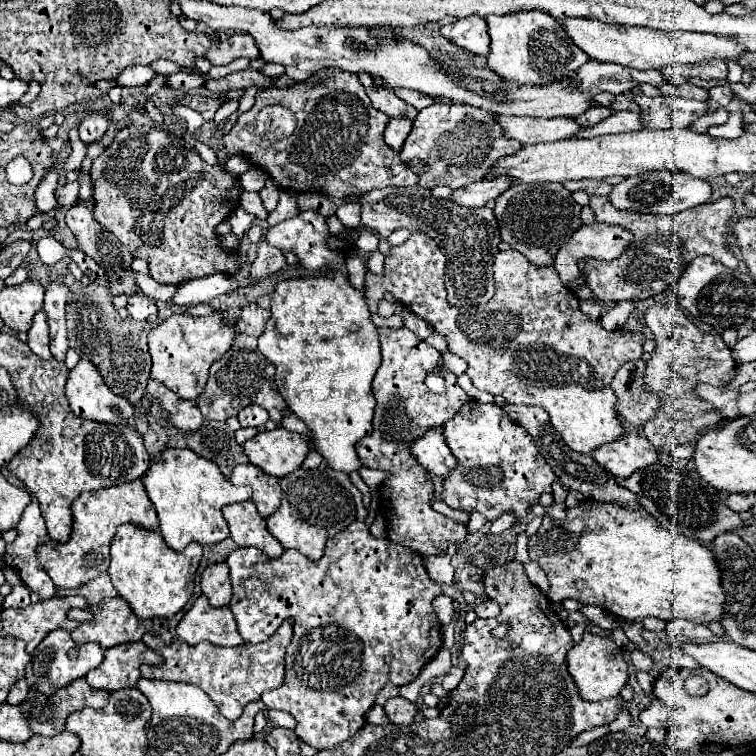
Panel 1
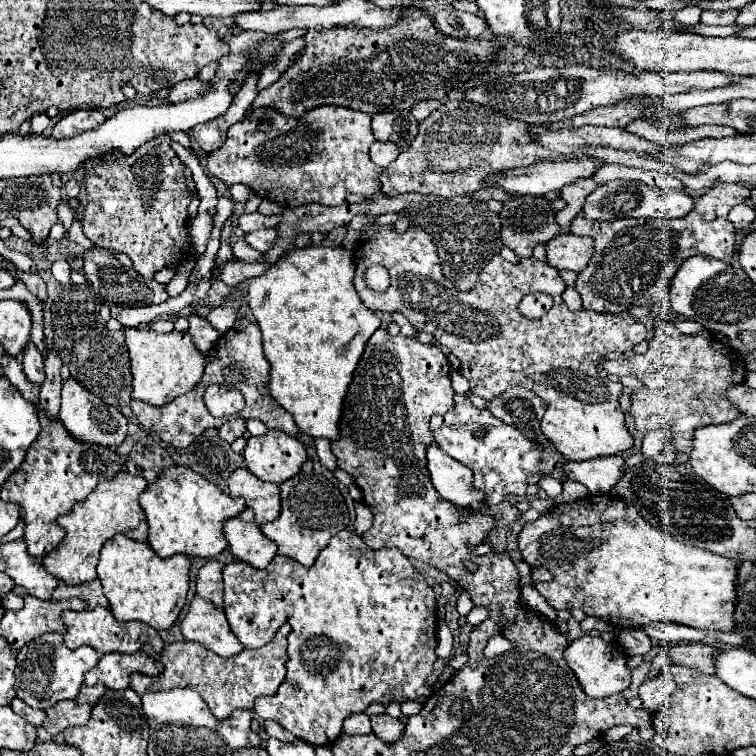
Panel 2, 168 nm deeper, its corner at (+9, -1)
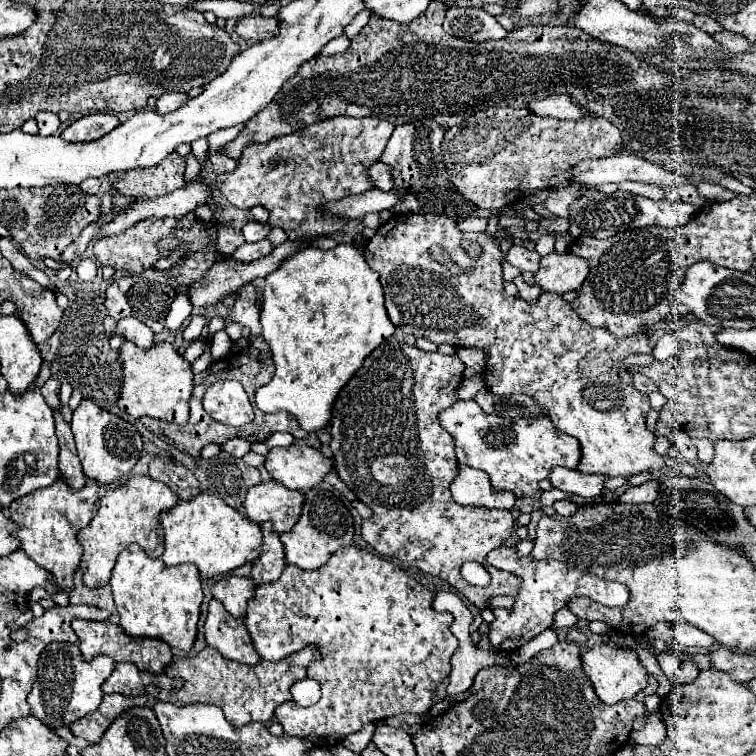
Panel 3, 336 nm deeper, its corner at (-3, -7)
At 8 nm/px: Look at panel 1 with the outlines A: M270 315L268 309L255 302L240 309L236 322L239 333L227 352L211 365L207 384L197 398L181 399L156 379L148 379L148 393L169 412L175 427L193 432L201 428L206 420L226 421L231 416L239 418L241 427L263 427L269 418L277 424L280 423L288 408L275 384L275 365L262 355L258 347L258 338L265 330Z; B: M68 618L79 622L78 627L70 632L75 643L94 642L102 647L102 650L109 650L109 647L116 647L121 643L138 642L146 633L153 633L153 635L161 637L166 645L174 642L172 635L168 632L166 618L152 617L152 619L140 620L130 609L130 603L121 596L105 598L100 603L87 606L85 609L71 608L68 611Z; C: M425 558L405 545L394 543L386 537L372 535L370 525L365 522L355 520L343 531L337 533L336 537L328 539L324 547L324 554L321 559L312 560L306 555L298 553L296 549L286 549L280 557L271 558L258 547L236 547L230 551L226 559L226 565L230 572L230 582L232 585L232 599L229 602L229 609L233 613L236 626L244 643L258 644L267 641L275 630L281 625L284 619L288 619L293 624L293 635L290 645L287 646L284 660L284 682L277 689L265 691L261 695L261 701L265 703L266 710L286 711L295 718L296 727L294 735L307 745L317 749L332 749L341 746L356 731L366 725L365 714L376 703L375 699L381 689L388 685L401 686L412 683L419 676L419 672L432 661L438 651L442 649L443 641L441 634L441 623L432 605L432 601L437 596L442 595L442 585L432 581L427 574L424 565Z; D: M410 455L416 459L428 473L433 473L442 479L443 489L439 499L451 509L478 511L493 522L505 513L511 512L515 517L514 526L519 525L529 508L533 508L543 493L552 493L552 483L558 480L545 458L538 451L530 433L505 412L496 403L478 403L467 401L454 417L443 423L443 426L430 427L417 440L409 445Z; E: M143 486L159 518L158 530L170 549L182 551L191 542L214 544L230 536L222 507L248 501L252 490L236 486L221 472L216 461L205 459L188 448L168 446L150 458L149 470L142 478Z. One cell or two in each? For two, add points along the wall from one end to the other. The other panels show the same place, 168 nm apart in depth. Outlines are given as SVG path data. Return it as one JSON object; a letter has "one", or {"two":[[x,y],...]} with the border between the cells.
{"A":{"two":[[235,415],[244,406],[256,404],[261,406],[269,417]]},"B":"one","C":"one","D":{"two":[[442,426],[444,441],[456,461],[456,464],[442,479]]},"E":"one"}

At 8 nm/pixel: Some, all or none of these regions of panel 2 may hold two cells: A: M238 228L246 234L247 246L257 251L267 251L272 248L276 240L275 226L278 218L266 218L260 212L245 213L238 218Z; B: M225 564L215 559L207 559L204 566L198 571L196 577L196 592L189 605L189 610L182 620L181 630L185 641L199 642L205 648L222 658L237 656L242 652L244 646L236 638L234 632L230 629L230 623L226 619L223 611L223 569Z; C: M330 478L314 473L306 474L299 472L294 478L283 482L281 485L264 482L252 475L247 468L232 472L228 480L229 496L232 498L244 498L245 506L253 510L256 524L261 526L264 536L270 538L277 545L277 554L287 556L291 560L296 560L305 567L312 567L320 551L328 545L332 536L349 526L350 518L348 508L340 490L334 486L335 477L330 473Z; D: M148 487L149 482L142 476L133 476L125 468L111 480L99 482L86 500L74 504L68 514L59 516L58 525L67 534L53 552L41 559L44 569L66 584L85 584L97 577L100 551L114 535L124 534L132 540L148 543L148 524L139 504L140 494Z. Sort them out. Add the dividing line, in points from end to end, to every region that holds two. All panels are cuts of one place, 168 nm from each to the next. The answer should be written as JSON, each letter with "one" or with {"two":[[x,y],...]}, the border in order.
{"A":{"two":[[274,228],[256,229],[246,234]]},"B":{"two":[[196,595],[204,597],[222,609]]},"C":{"two":[[280,485],[279,515],[276,519],[261,526]]},"D":"one"}

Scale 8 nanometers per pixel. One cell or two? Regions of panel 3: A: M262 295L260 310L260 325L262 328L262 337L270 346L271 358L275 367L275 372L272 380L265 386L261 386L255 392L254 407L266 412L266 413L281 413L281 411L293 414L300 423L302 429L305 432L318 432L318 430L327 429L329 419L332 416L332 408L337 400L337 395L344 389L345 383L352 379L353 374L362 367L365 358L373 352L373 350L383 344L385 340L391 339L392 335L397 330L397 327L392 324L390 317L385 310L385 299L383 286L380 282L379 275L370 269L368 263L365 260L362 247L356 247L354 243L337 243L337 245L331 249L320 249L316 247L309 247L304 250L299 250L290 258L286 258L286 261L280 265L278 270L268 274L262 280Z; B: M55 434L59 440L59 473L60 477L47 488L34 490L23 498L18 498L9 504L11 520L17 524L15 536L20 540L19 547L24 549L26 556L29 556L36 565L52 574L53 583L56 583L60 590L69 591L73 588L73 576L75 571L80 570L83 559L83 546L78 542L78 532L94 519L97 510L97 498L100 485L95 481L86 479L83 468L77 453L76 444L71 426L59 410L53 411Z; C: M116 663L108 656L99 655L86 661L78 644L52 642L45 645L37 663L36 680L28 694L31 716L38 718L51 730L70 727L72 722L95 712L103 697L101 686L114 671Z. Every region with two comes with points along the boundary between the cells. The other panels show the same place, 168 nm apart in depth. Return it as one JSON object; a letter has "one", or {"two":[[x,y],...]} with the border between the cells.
{"A":"one","B":{"two":[[60,476],[71,488],[77,490],[88,480]]},"C":"one"}

